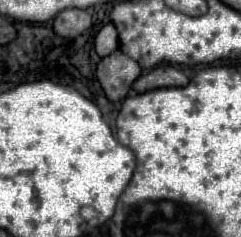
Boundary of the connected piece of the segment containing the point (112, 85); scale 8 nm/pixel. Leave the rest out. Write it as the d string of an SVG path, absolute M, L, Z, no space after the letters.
M119 49L109 57L103 57L97 65L97 79L111 101L121 101L139 75L141 67Z

